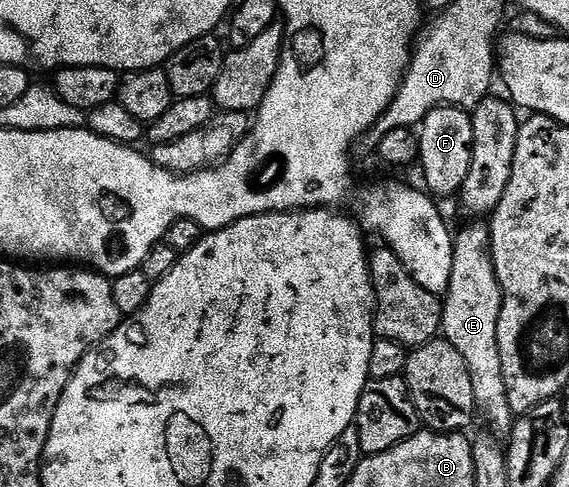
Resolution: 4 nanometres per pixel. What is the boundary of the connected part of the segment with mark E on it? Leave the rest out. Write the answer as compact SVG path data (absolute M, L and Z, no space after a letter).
M473 222L470 228L459 231L453 238L453 261L451 262L451 282L447 286L443 297L443 311L441 314L441 332L444 339L451 342L451 346L455 346L455 350L459 350L459 354L463 354L463 362L467 362L467 374L471 374L471 386L475 390L475 402L477 403L477 412L486 420L488 431L492 432L498 438L508 437L510 430L513 429L515 414L511 410L511 402L507 402L507 382L503 378L503 358L499 358L499 314L503 306L503 298L501 297L501 287L497 281L495 274L495 266L493 265L493 255L489 253L489 225L485 222Z

